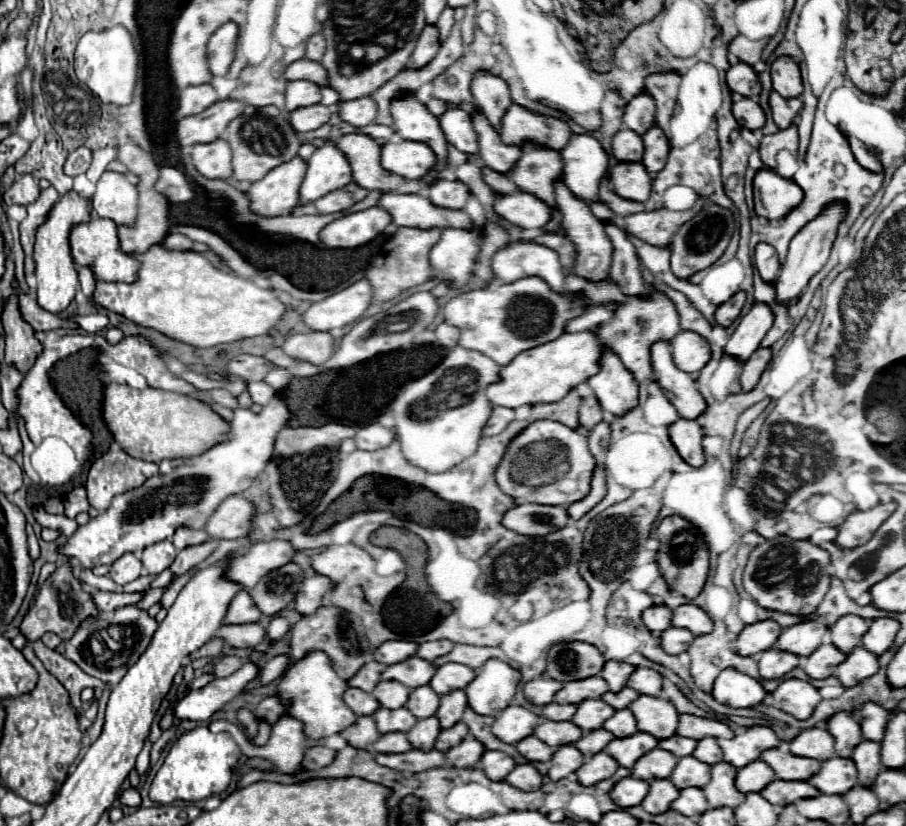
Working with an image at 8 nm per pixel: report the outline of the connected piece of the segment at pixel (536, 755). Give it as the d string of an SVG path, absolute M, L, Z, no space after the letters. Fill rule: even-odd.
M534 735L522 739L520 743L516 743L516 749L522 757L526 757L528 761L548 761L554 755L554 747L542 743L540 739L536 739Z

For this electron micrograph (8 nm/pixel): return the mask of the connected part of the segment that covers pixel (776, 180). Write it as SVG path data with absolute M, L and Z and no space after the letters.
M764 167L754 175L754 201L758 217L778 221L802 201L802 189Z

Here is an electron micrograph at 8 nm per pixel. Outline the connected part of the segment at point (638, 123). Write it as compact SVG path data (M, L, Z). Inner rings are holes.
M646 93L634 97L628 105L626 105L626 111L624 111L624 127L632 129L634 133L638 135L644 135L652 125L654 125L654 99L648 97Z

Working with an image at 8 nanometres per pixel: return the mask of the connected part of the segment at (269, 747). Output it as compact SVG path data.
M284 715L272 727L270 741L264 747L254 747L250 739L244 735L240 725L234 725L228 721L210 721L208 725L212 733L220 733L220 731L230 733L244 755L270 759L286 775L294 775L296 771L302 769L302 757L306 751L306 735L302 727L304 725L300 721Z

